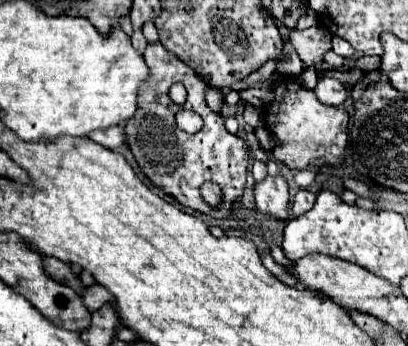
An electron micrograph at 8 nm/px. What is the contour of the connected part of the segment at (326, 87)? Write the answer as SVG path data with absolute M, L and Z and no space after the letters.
M326 76L318 80L318 86L314 88L314 94L318 96L318 100L322 100L324 104L330 104L330 106L338 106L346 100L344 84L336 78L326 78Z

